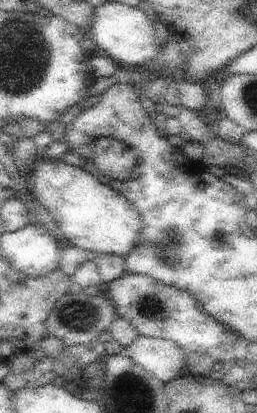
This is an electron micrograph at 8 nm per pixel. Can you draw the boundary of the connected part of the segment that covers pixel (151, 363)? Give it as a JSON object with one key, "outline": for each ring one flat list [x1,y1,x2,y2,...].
{"outline":[[140,335,124,354,163,383,179,377,187,366,187,352,176,341,160,337]]}

